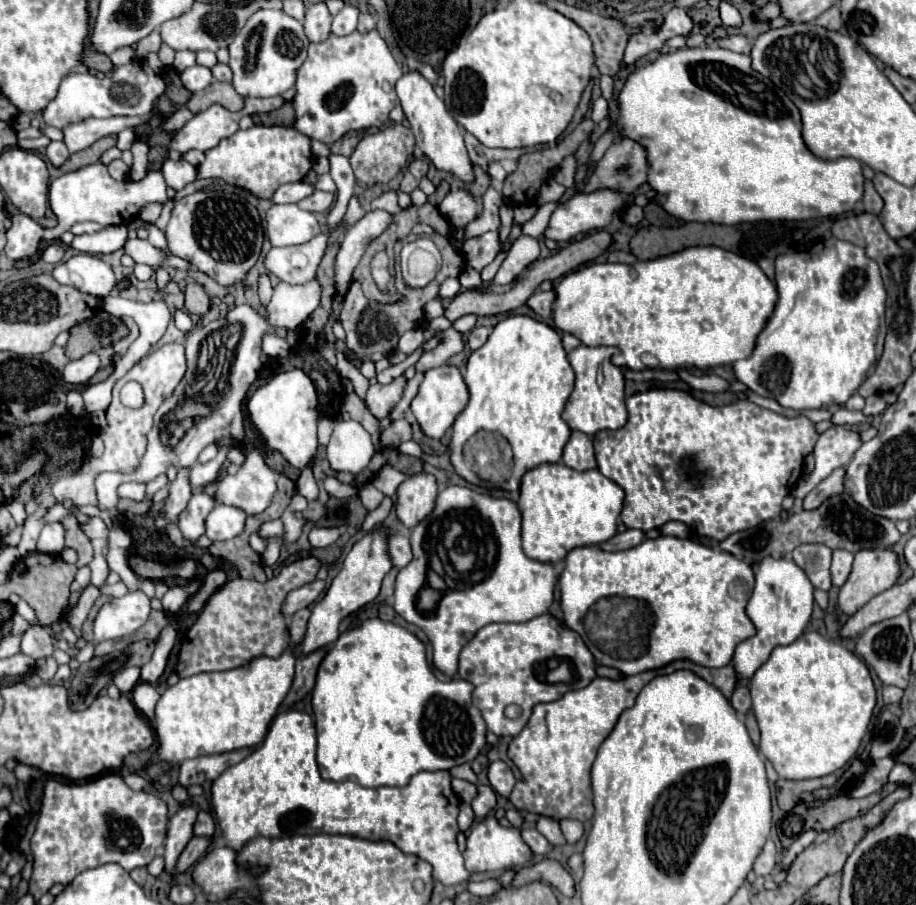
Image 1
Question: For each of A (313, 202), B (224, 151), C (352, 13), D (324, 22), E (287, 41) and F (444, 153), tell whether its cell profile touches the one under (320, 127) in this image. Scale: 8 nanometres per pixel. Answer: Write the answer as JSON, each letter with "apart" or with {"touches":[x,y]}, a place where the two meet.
{"A":"apart","B":{"touches":[301,132]},"C":{"touches":[343,35]},"D":{"touches":[322,41]},"E":{"touches":[301,65]},"F":{"touches":[395,90]}}

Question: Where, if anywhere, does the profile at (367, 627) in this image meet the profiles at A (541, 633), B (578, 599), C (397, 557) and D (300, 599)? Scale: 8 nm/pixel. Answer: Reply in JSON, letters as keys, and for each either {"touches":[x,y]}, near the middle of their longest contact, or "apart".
{"A":{"touches":[474,705]},"B":"apart","C":"apart","D":"apart"}

